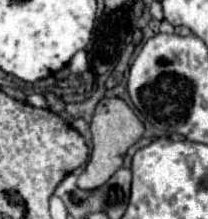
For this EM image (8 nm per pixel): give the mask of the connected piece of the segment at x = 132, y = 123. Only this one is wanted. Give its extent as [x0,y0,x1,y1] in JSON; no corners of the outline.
[77,97,143,189]

